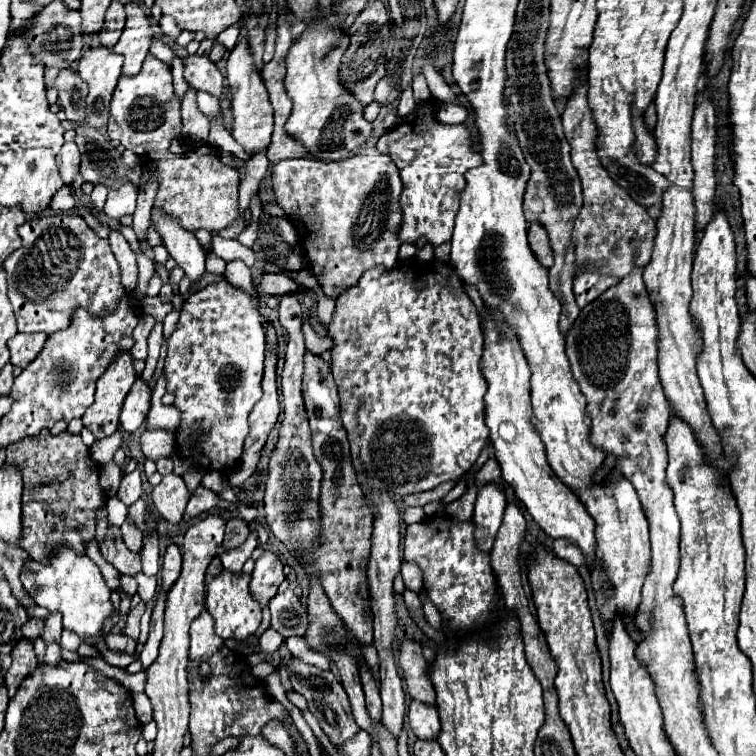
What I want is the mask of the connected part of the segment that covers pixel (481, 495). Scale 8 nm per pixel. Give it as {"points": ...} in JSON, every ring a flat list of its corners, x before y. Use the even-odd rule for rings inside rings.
{"points":[[493,483,481,485,477,491,477,501,473,509,475,539,481,551,491,551,493,539,501,525,503,511,505,511,505,493]]}

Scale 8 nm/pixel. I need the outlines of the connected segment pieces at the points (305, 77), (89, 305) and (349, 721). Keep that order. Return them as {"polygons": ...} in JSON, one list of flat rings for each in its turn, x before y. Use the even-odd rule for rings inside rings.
{"polygons":[[[319,7,317,11,321,15,307,21,305,31,291,43,285,59,285,89,293,101,285,131,289,137,299,139,299,143,307,147,309,157,331,163,347,159,365,147,365,143,373,137,373,123,363,117,361,103,357,103,357,97,351,91,345,91,339,81,339,63,345,55,345,47,349,45,349,33,333,9,325,13,325,9]],[[53,215,53,217,39,217,25,221,19,227,19,235,23,245,13,251,3,267,7,271,9,283,9,301,13,305,17,327,21,333,37,333,43,331,47,335,67,329,75,309,85,309,93,313,93,317,103,317,109,311,117,309,117,303,123,299,125,289,121,285,121,267,111,253,107,239,101,239,83,217,79,215]],[[293,659,291,661,291,683,293,683,293,689,297,693,301,693,305,699,307,699,307,705,309,705,309,711,317,717,321,729,325,731,325,735,329,737,329,741,339,749,345,745,345,741,353,739,361,729,357,727,353,715,351,715,351,705,349,705,349,699,345,695,345,689,341,687,341,681,335,677,335,673,331,671,323,671,323,669,317,669,313,665,307,665,299,659]]]}

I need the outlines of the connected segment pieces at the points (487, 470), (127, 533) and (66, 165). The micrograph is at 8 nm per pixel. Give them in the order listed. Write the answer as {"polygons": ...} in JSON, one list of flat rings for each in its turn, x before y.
{"polygons":[[[487,459,487,463,477,471,475,475,477,483,485,483,485,481,497,481,497,483,503,483,501,479,501,467,495,459]],[[125,521,121,525,121,533,123,533,123,541,125,541,127,549,131,553,139,553,139,549,141,549,141,531,137,527,133,527,129,521]],[[73,143,73,147,63,147,57,155,57,167,67,185,73,183,73,179,79,175,79,161,81,161,81,151]]]}

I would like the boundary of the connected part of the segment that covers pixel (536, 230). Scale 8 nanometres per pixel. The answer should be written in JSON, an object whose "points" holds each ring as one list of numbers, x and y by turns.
{"points":[[541,223,529,225,529,245,545,267,553,265,553,249,549,243,549,233,545,233,545,227,541,227]]}

